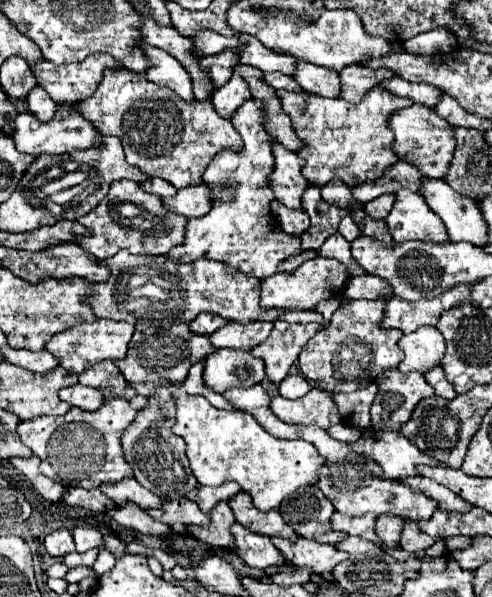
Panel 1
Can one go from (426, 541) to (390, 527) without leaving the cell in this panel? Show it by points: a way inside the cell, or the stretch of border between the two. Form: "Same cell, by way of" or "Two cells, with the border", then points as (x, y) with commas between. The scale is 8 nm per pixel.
Two cells, with the border (405, 519), (404, 529), (402, 530), (402, 534), (400, 536), (400, 544), (401, 547), (406, 552), (409, 552), (412, 556)

